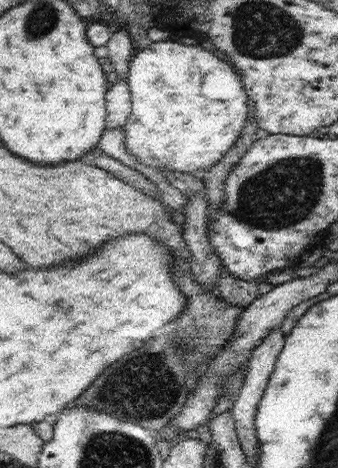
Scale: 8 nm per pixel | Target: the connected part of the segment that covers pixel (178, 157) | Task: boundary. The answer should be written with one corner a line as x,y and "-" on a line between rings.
171,36
164,41
153,42
146,49
136,48
129,64
129,75
127,76
129,89
131,92
131,113
126,119
123,129
125,132
125,145
130,154
142,164
147,164
152,168
157,168
164,173
167,170
177,170
178,172
190,172
197,174
201,168
212,168
222,157
230,157
229,150
234,146
236,140
241,135
245,127
247,118
252,113
251,103
243,87
243,80
236,68
229,63
218,52
206,50
200,45
186,45
180,43
178,36

